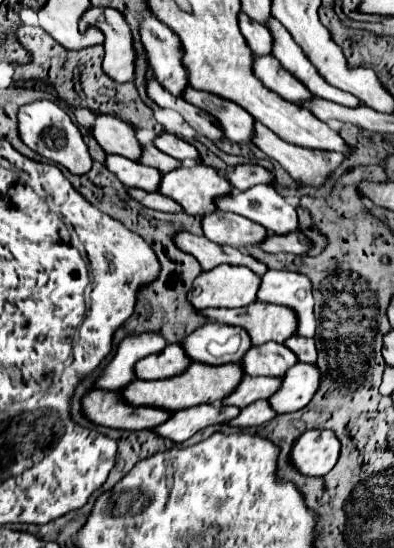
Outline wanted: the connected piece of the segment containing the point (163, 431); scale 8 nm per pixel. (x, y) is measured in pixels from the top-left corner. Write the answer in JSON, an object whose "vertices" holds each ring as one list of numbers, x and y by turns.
{"vertices":[[201,404,201,406,191,406,185,410,177,410,171,414,171,418,159,426,153,428,153,432,161,438,169,438,173,442,185,442,189,440,195,432,211,426,211,424,223,424,237,416,239,410,233,406,223,406,223,404]]}

